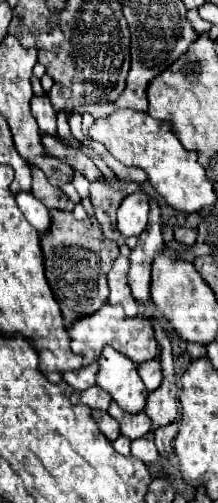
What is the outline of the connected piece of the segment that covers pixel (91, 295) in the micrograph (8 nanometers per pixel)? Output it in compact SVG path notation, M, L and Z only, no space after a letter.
M52 212L52 232L42 236L46 278L54 292L56 302L62 308L66 326L72 326L78 318L98 312L108 298L106 274L112 260L120 254L118 244L104 240L98 222L78 222L70 212Z

